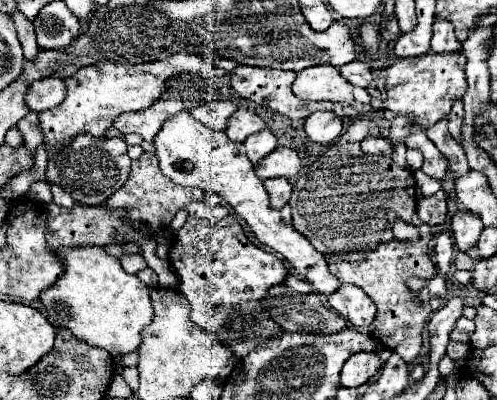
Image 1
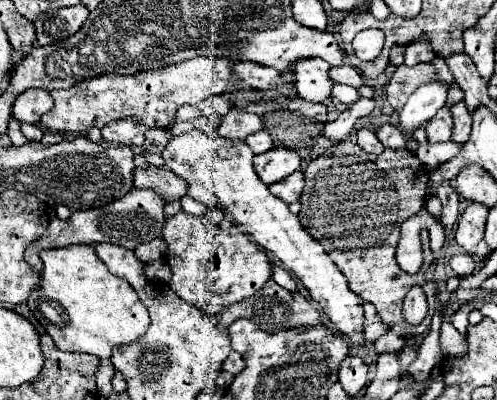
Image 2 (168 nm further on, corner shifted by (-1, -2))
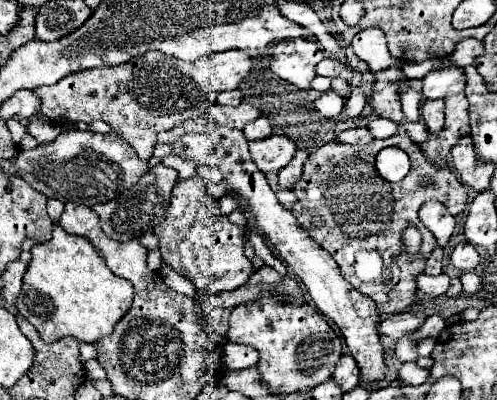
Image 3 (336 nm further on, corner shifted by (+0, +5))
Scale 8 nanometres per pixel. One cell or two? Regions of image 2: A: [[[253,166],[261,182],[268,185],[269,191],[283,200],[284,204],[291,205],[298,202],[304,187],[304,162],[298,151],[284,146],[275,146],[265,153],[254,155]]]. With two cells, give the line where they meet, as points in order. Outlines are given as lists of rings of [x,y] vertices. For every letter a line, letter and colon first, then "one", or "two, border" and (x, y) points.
A: two, border (302, 169), (296, 169), (284, 178), (268, 185)

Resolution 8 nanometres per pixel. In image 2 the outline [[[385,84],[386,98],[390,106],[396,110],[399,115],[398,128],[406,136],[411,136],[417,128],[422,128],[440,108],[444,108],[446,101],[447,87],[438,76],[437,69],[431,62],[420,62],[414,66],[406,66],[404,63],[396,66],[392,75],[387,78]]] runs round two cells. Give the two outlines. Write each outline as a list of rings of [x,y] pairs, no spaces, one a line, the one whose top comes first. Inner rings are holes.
[[[420,62],[414,66],[406,66],[404,63],[396,66],[393,74],[387,78],[387,82],[386,98],[390,106],[399,112],[417,88],[429,83],[441,83],[441,80],[434,64]]]
[[[429,83],[420,86],[400,109],[398,128],[406,136],[411,136],[417,128],[422,128],[440,108],[444,108],[447,87],[444,83]]]

